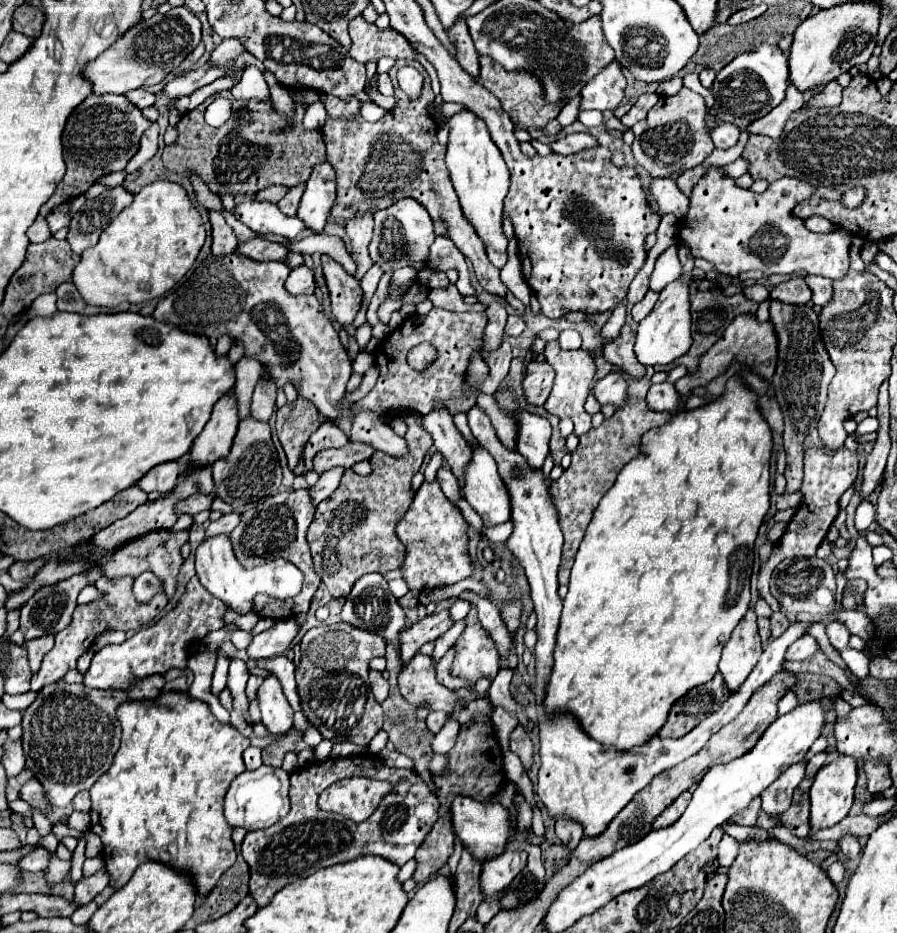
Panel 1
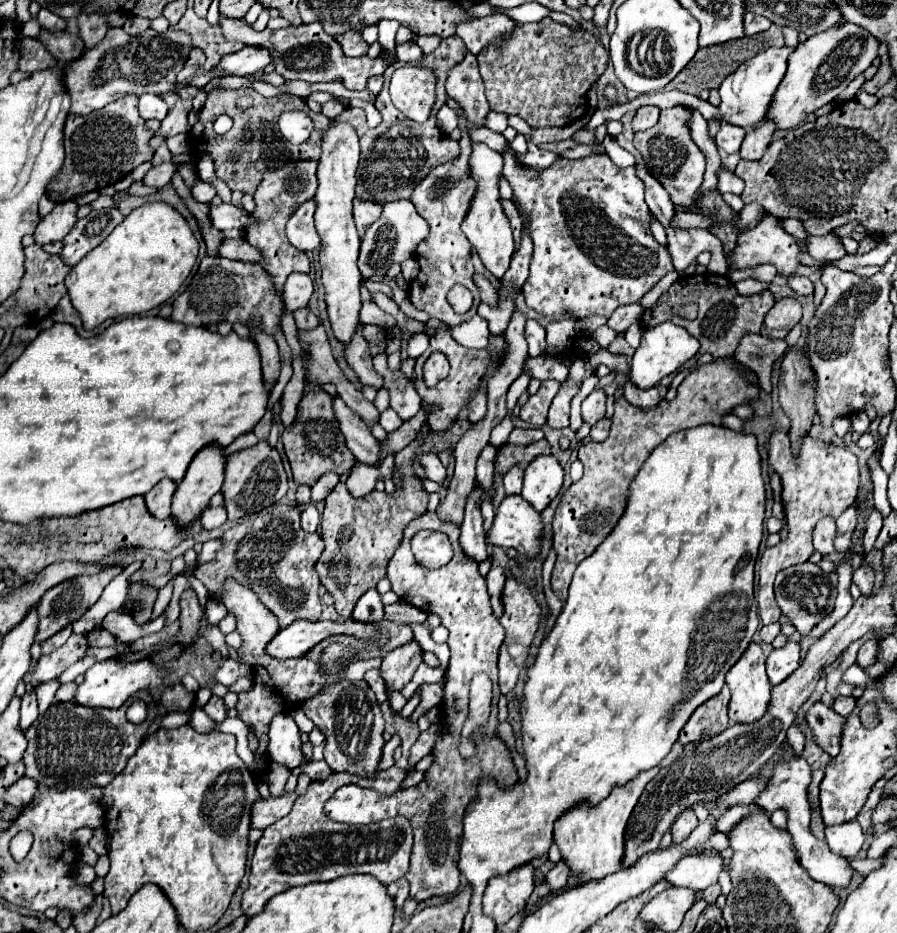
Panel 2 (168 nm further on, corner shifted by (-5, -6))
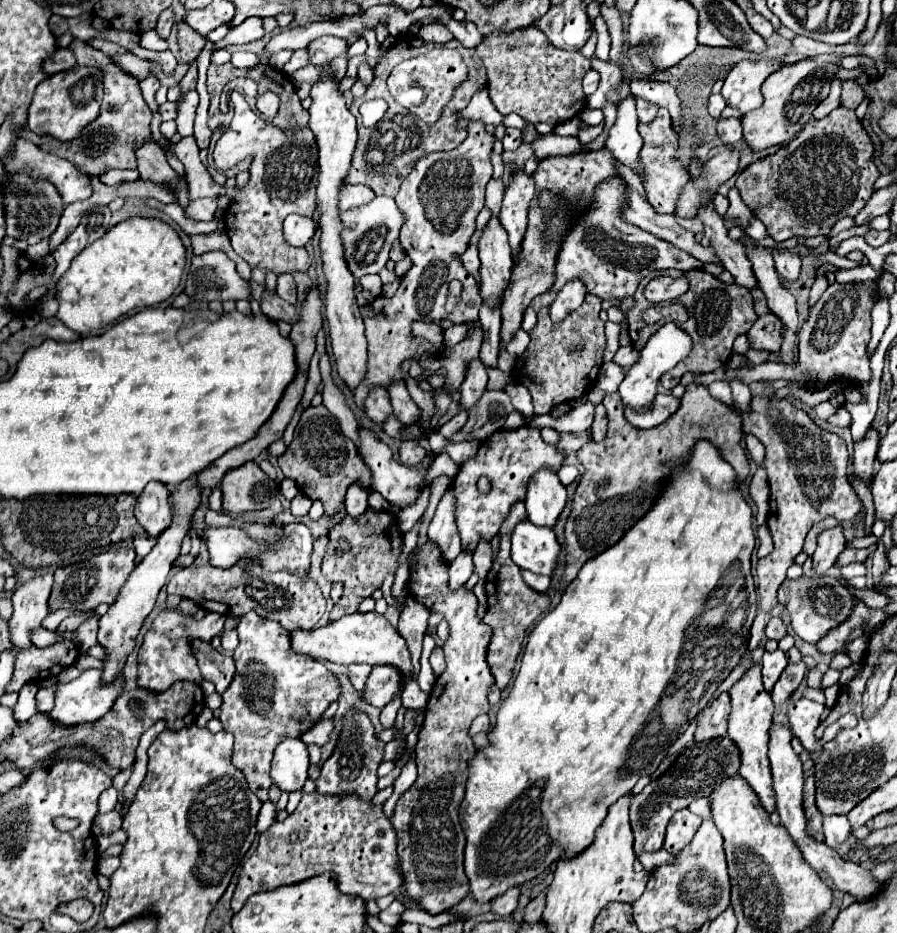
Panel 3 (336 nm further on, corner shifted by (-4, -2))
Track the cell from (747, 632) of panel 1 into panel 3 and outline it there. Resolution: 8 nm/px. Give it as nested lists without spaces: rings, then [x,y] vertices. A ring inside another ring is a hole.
[[[755,664],[751,666],[729,690],[729,696],[731,696],[731,714],[729,714],[729,738],[733,742],[737,742],[739,750],[743,752],[741,756],[741,768],[739,768],[739,774],[745,778],[745,782],[755,790],[755,794],[759,796],[763,808],[771,814],[775,810],[775,792],[771,788],[771,768],[769,768],[769,758],[767,758],[767,744],[769,744],[769,730],[773,726],[773,712],[775,712],[775,706],[773,706],[773,700],[771,700],[771,694],[763,688],[763,682],[761,682],[761,664]]]

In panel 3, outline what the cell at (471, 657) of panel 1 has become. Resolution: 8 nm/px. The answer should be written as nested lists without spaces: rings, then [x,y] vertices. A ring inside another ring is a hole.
[[[427,540],[423,546],[415,548],[409,554],[409,560],[413,556],[415,562],[409,562],[407,594],[429,612],[439,612],[447,620],[449,638],[443,644],[447,670],[437,678],[431,690],[425,720],[419,732],[419,778],[397,800],[391,824],[397,830],[397,852],[401,858],[407,894],[419,900],[429,914],[439,914],[463,900],[469,892],[469,882],[463,872],[465,836],[459,824],[459,806],[465,796],[465,782],[469,774],[467,764],[475,758],[477,750],[467,732],[475,716],[489,712],[487,694],[495,680],[487,664],[491,626],[483,624],[477,616],[477,596],[465,586],[451,592],[447,584],[449,562],[443,560],[443,554],[433,540]]]

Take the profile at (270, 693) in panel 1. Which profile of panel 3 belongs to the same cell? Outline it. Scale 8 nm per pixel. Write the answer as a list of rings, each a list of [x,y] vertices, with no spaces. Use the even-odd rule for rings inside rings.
[[[285,736],[277,744],[275,758],[271,762],[273,782],[287,792],[299,790],[307,780],[307,768],[309,768],[307,746],[301,742],[301,738]]]

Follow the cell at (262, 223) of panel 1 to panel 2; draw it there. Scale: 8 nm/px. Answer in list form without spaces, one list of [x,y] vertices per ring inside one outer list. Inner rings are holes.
[[[208,202],[210,206],[210,220],[212,220],[212,226],[218,228],[218,230],[226,230],[226,228],[244,228],[252,222],[250,214],[244,210],[244,208],[236,208],[232,204],[212,204]]]

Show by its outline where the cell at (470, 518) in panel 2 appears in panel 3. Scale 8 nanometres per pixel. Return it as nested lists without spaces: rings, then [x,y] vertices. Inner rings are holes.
[[[461,550],[461,554],[457,556],[455,562],[451,562],[451,570],[449,570],[449,586],[455,590],[459,586],[463,586],[471,572],[473,572],[473,552],[467,552],[467,550]]]

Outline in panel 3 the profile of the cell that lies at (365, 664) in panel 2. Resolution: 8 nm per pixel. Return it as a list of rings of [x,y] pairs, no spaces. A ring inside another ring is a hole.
[[[247,612],[237,628],[239,646],[235,648],[237,674],[223,692],[221,716],[223,728],[235,734],[233,764],[245,774],[249,788],[265,802],[271,786],[271,760],[277,742],[283,736],[301,736],[307,732],[325,708],[339,700],[341,686],[333,672],[321,660],[293,654],[289,632],[271,620],[263,620],[257,612]]]

